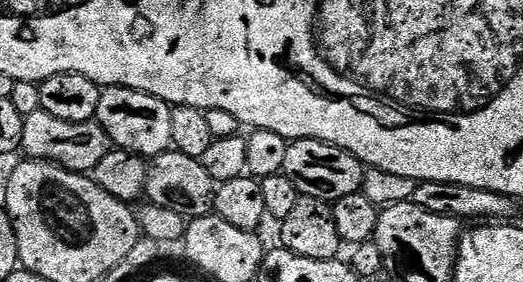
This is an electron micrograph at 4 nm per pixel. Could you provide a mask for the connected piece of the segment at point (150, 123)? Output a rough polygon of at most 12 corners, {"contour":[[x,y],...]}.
{"contour":[[114,83],[101,128],[114,148],[156,157],[173,147],[172,99]]}

